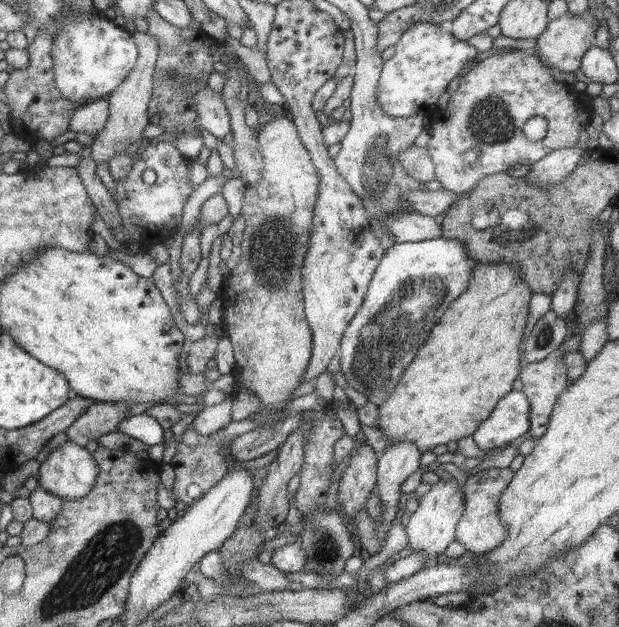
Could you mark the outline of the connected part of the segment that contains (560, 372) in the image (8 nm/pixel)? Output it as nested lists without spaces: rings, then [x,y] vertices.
[[[558,347],[544,360],[527,363],[522,370],[524,389],[521,392],[532,402],[532,410],[529,412],[529,433],[532,439],[544,435],[548,430],[558,397],[569,386],[565,353]]]

